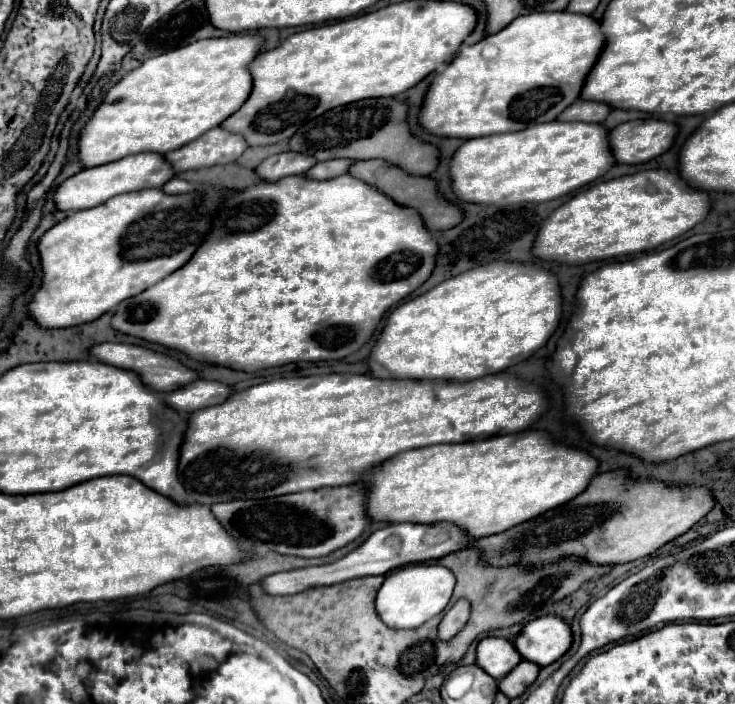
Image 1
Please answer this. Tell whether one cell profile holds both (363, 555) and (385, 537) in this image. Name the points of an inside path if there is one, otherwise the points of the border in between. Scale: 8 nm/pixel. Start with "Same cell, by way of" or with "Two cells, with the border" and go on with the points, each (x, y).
Same cell, by way of (373, 543)

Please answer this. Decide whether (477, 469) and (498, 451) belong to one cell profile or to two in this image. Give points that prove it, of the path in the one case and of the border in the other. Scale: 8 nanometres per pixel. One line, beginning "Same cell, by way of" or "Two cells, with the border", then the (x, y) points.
Same cell, by way of (491, 459)

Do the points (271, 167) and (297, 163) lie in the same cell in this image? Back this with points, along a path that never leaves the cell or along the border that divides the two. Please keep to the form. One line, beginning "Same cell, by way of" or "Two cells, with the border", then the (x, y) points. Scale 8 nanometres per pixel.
Same cell, by way of (269, 170)

